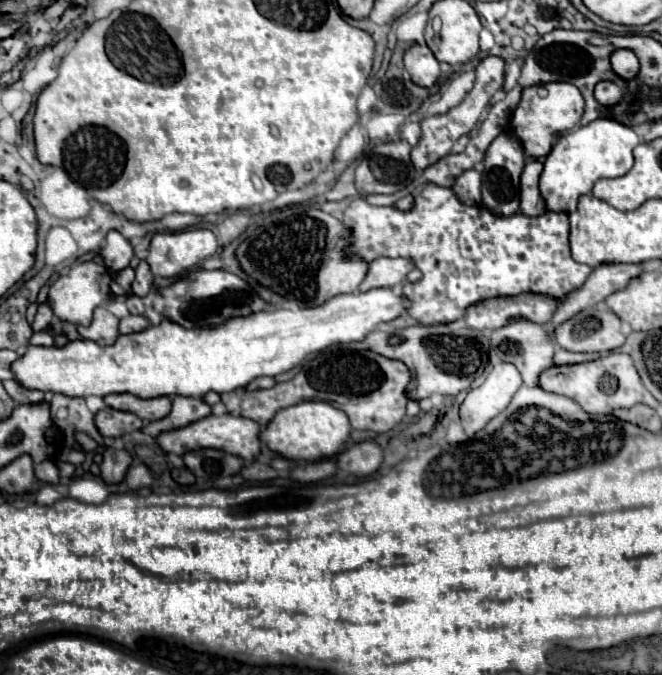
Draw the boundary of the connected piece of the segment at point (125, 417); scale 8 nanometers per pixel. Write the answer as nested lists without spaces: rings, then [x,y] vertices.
[[[105,407],[95,415],[95,425],[103,437],[123,437],[127,433],[139,431],[143,427],[143,421],[133,413]]]

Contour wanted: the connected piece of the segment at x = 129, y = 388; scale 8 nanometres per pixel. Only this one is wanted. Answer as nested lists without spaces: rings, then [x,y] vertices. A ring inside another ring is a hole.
[[[371,289],[367,293],[337,295],[335,299],[329,299],[327,303],[323,303],[323,307],[313,307],[313,309],[287,311],[287,309],[271,307],[269,311],[249,315],[247,319],[231,319],[223,323],[223,327],[213,327],[213,329],[199,327],[199,329],[187,331],[177,323],[163,321],[161,325],[153,325],[141,333],[119,335],[115,345],[109,345],[109,347],[103,347],[85,339],[71,341],[61,349],[29,345],[27,351],[17,361],[11,363],[11,373],[13,373],[13,379],[27,389],[61,393],[67,397],[89,397],[89,395],[105,397],[111,393],[131,393],[139,399],[153,399],[163,395],[203,397],[209,391],[215,391],[215,393],[235,391],[263,375],[275,377],[279,373],[291,371],[307,355],[323,351],[331,345],[363,341],[365,335],[371,333],[377,325],[399,319],[401,315],[407,313],[409,307],[411,307],[411,301],[405,295],[397,295],[391,289]]]

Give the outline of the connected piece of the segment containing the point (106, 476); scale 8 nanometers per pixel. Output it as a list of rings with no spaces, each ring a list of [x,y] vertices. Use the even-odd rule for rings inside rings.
[[[105,449],[103,463],[101,463],[101,477],[105,483],[121,483],[125,479],[125,473],[131,465],[131,455],[127,451],[117,449]]]

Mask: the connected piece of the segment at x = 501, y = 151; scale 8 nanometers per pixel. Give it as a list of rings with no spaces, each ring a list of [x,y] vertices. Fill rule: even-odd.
[[[501,133],[485,151],[483,171],[483,205],[497,215],[513,215],[519,211],[519,177],[525,167],[525,153],[519,137]]]

